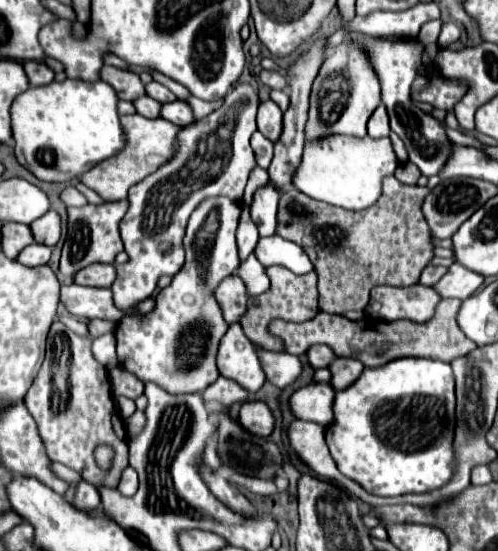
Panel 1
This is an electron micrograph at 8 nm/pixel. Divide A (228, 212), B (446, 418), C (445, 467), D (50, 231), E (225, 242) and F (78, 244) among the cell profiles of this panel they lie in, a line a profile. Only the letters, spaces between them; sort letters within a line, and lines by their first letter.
A E
B C
D
F

